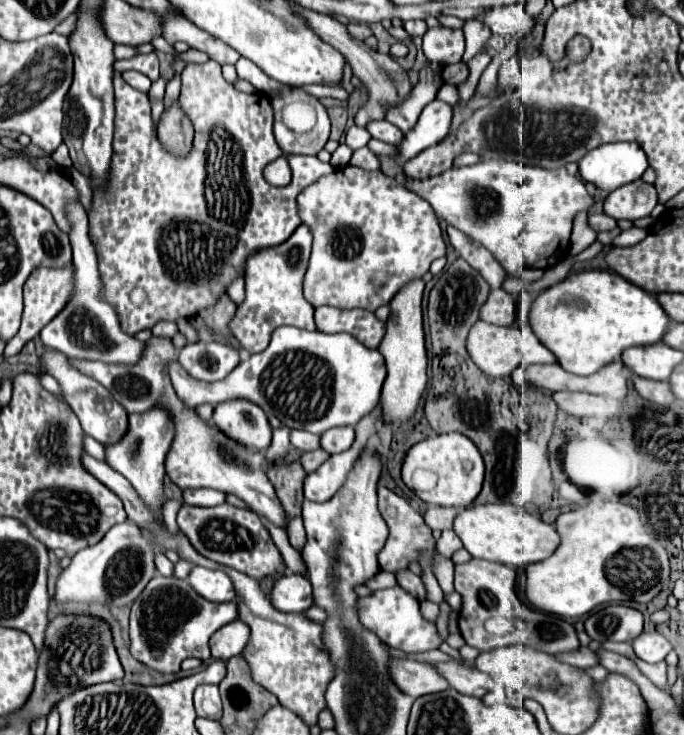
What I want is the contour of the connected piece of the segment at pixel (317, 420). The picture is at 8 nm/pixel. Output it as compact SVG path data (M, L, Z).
M285 325L273 333L263 353L243 359L223 381L197 381L187 375L179 361L169 365L169 375L185 407L195 409L201 403L215 407L229 399L245 399L257 403L267 417L277 417L289 429L321 435L331 427L355 427L361 417L373 411L385 381L385 361L379 351L367 349L347 333L327 335Z

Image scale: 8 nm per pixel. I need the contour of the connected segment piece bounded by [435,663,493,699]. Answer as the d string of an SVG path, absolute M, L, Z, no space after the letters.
M439 663L435 665L443 677L449 681L449 685L463 693L463 695L471 695L471 697L483 697L485 693L489 693L493 689L493 679L487 673L477 671L475 667L461 667L457 663Z

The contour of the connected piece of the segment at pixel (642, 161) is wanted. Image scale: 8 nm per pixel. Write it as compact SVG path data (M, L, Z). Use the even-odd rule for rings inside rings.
M607 143L607 145L601 145L601 147L589 151L579 161L579 175L583 177L583 181L593 183L595 187L599 187L603 191L615 191L621 185L641 179L641 175L645 173L647 167L649 165L647 165L645 151L641 151L641 147L637 143Z

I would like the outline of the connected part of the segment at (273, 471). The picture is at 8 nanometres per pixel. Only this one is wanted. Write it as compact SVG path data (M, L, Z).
M295 461L291 467L285 467L285 463L273 465L267 469L267 477L275 487L275 493L287 513L287 517L301 515L301 503L303 503L303 479L305 471L299 461Z

